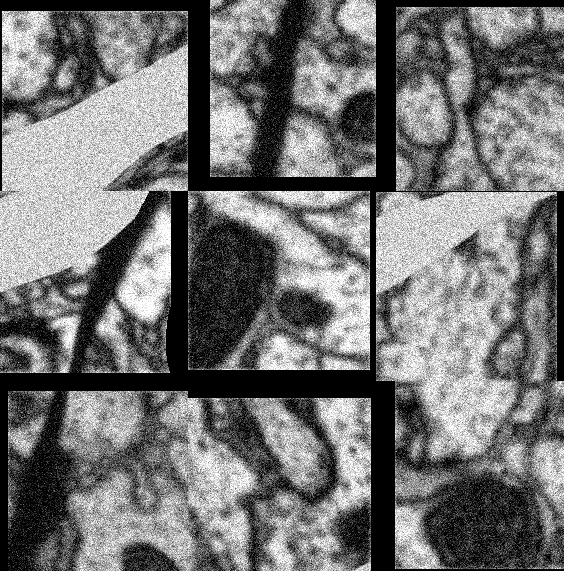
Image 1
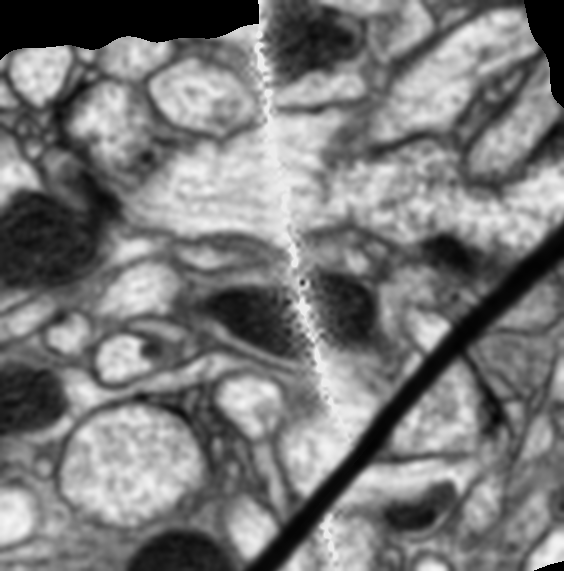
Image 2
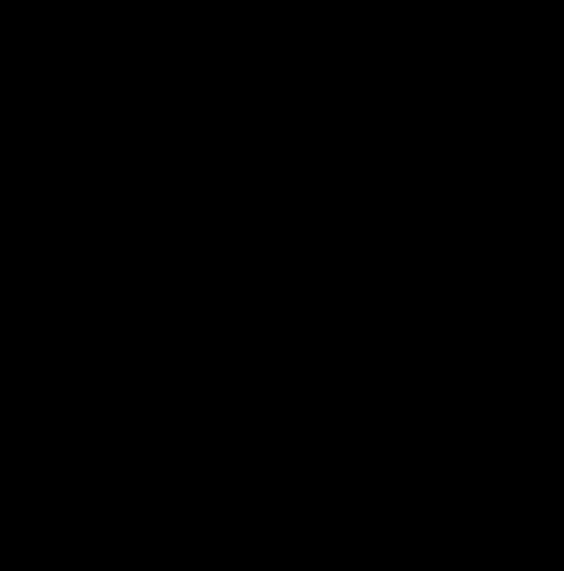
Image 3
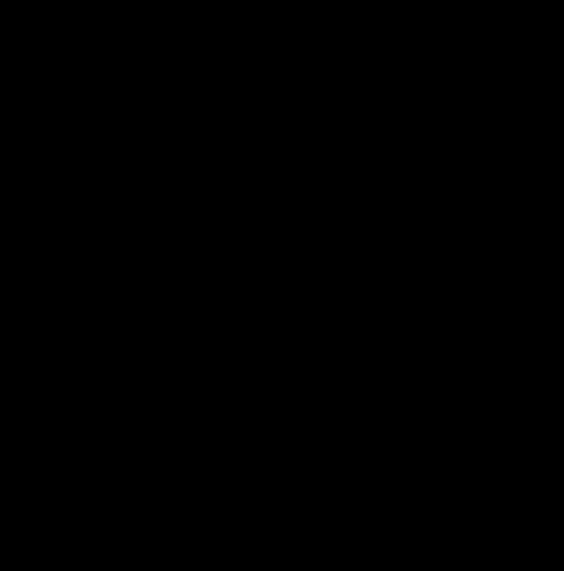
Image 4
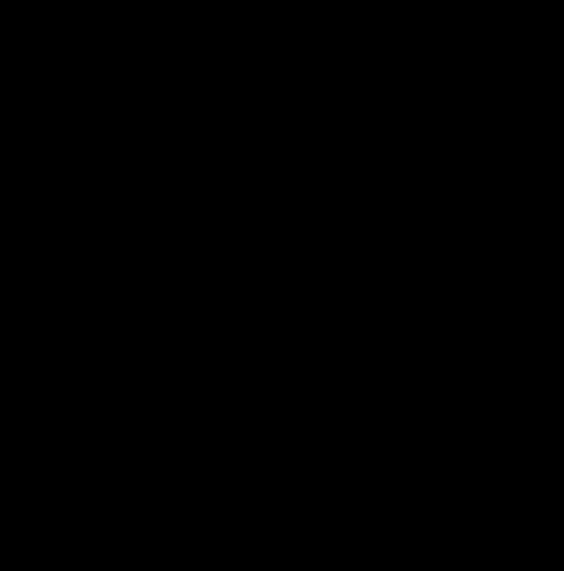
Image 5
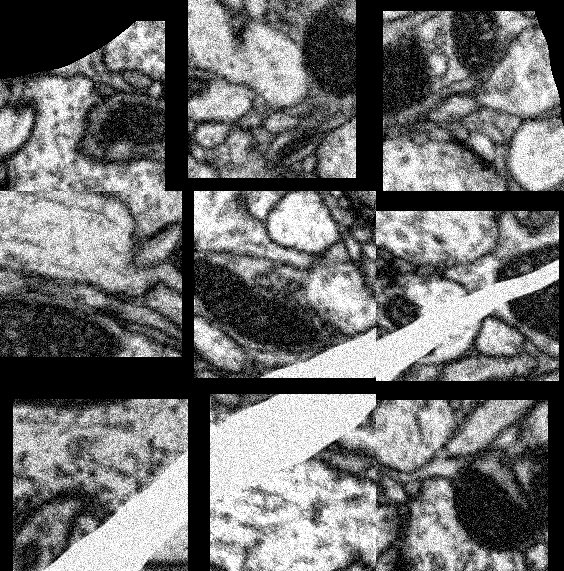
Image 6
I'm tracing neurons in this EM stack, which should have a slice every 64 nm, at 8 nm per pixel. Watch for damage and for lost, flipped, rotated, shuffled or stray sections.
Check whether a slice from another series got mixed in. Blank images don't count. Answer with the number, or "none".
none

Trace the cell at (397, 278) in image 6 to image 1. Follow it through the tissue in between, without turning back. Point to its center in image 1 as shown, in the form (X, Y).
(423, 113)

